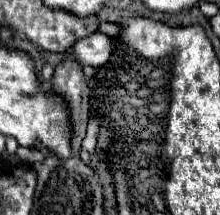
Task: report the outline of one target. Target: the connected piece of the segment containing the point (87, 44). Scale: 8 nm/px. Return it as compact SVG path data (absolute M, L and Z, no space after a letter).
M97 31L85 39L79 39L73 45L73 49L75 49L75 55L77 55L81 65L99 67L99 65L105 65L109 61L109 55L113 55L115 43L109 35L103 35Z

